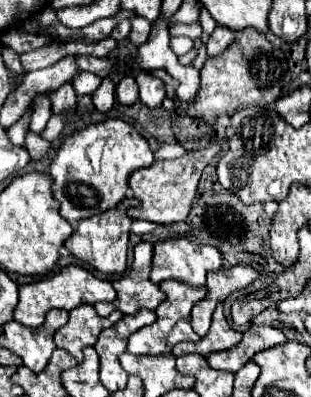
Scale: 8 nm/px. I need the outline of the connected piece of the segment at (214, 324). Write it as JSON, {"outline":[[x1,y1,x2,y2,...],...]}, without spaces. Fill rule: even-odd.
{"outline":[[223,303,217,305,215,313,213,313,213,321,211,321,211,329,209,333,199,339,197,343,177,343,173,347,173,355,187,355,187,353,199,353,203,357,217,353,217,351,225,351,233,345,237,345,241,341,241,333,235,331,223,313]]}

